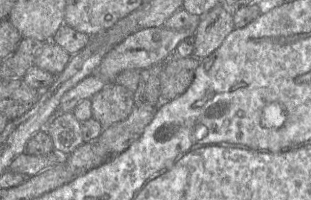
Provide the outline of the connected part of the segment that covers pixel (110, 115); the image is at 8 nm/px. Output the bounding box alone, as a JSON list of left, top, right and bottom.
[91,82,134,129]

